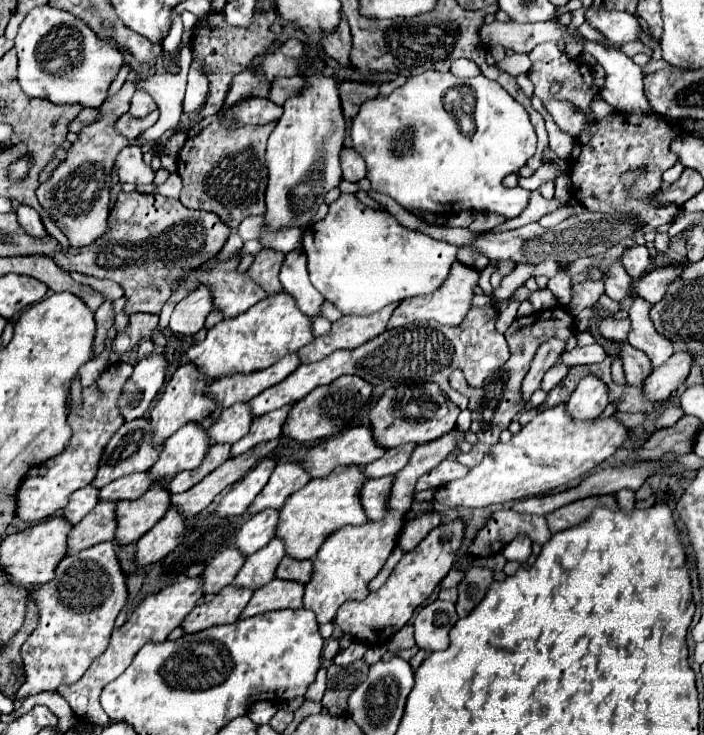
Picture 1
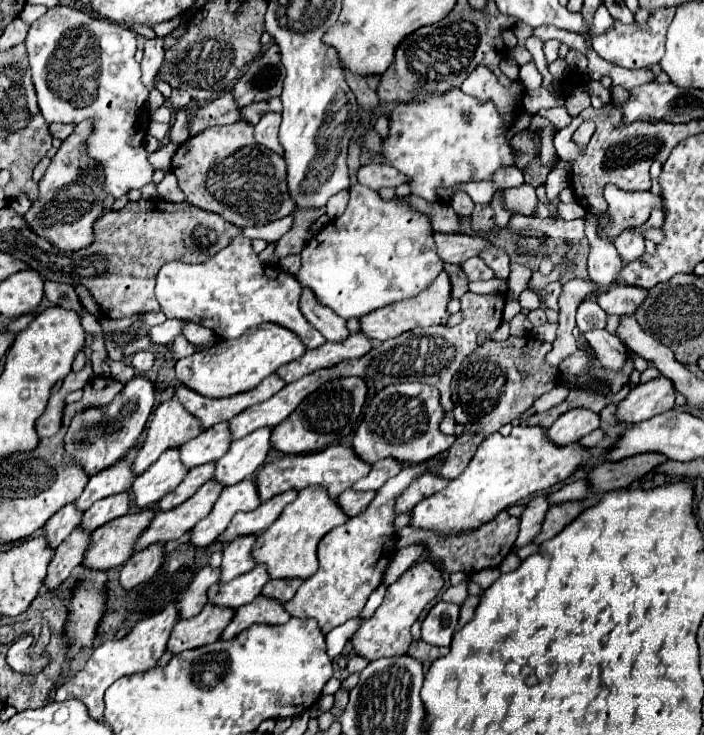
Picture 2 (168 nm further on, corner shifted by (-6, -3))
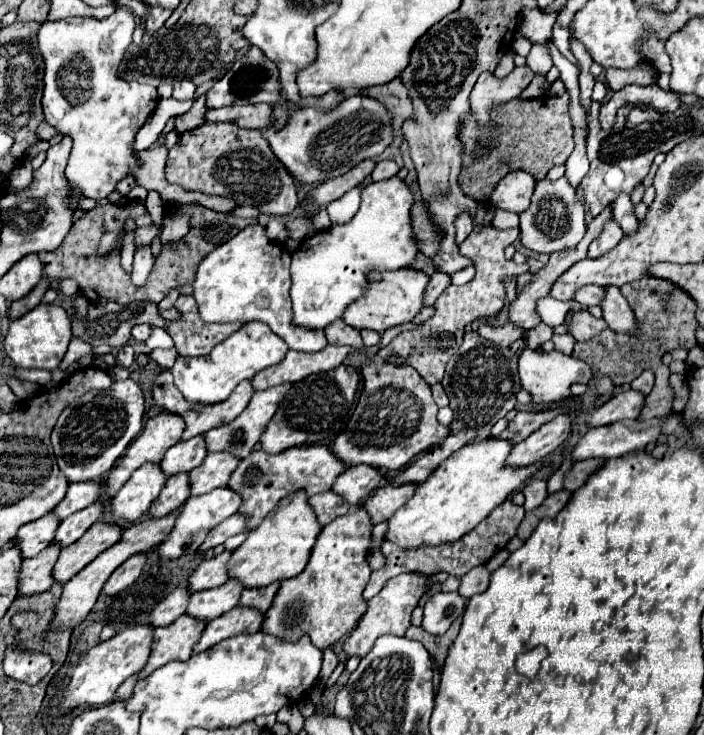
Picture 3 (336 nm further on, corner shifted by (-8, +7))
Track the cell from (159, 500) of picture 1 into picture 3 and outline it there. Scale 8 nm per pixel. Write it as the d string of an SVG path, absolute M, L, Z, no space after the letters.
M100 520L94 526L90 526L80 540L62 548L60 558L54 566L56 582L68 582L74 574L86 568L98 554L108 550L108 546L114 546L120 540L120 536L122 528L118 524Z

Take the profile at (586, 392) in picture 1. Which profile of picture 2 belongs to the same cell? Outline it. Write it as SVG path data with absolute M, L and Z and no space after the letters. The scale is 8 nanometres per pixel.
M576 408L576 410L562 414L546 430L546 436L550 442L554 442L554 446L568 446L570 442L578 442L582 436L596 430L598 424L600 424L598 414L584 410L584 408Z

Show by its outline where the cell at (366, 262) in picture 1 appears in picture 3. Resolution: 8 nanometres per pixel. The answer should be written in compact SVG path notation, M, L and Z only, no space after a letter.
M398 176L380 180L380 182L370 182L362 188L362 206L354 214L354 218L348 224L336 224L330 226L324 232L316 232L312 238L306 238L300 242L300 248L292 252L292 310L294 310L294 322L306 328L324 328L336 318L344 314L344 308L352 304L352 300L364 296L368 290L368 274L370 272L394 272L402 268L410 268L418 256L418 240L412 230L410 214L412 206L416 204L416 196L410 190L410 186Z

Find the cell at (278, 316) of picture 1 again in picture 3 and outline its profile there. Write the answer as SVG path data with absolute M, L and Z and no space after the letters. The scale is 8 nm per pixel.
M246 322L236 334L214 346L214 350L208 356L178 356L174 362L174 384L184 394L188 402L196 404L214 404L226 400L232 390L246 378L252 378L256 372L278 364L286 352L288 344L280 340L266 324L260 322Z

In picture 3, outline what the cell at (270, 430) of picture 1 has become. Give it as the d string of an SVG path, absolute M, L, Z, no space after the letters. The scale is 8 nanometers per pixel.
M210 452L198 468L190 472L192 482L192 496L206 494L214 488L222 488L228 484L228 476L236 470L236 456L228 456L228 452Z

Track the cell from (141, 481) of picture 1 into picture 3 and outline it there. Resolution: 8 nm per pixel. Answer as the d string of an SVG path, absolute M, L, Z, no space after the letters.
M98 500L96 504L80 510L80 512L76 512L76 514L72 514L70 518L66 518L66 520L60 524L54 542L60 540L62 546L68 546L68 544L76 542L76 540L86 532L88 526L92 526L94 522L98 522L98 520L102 518L104 512L106 512L106 502L104 502L104 500Z

